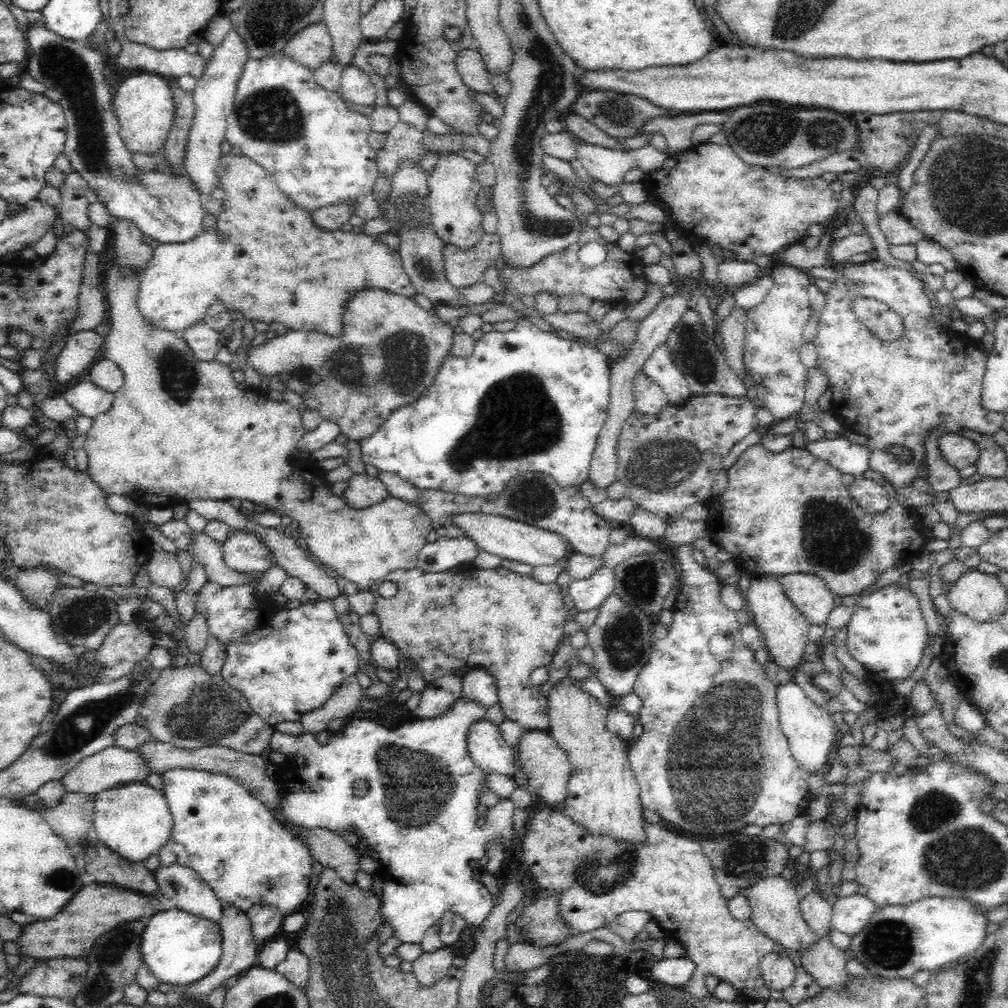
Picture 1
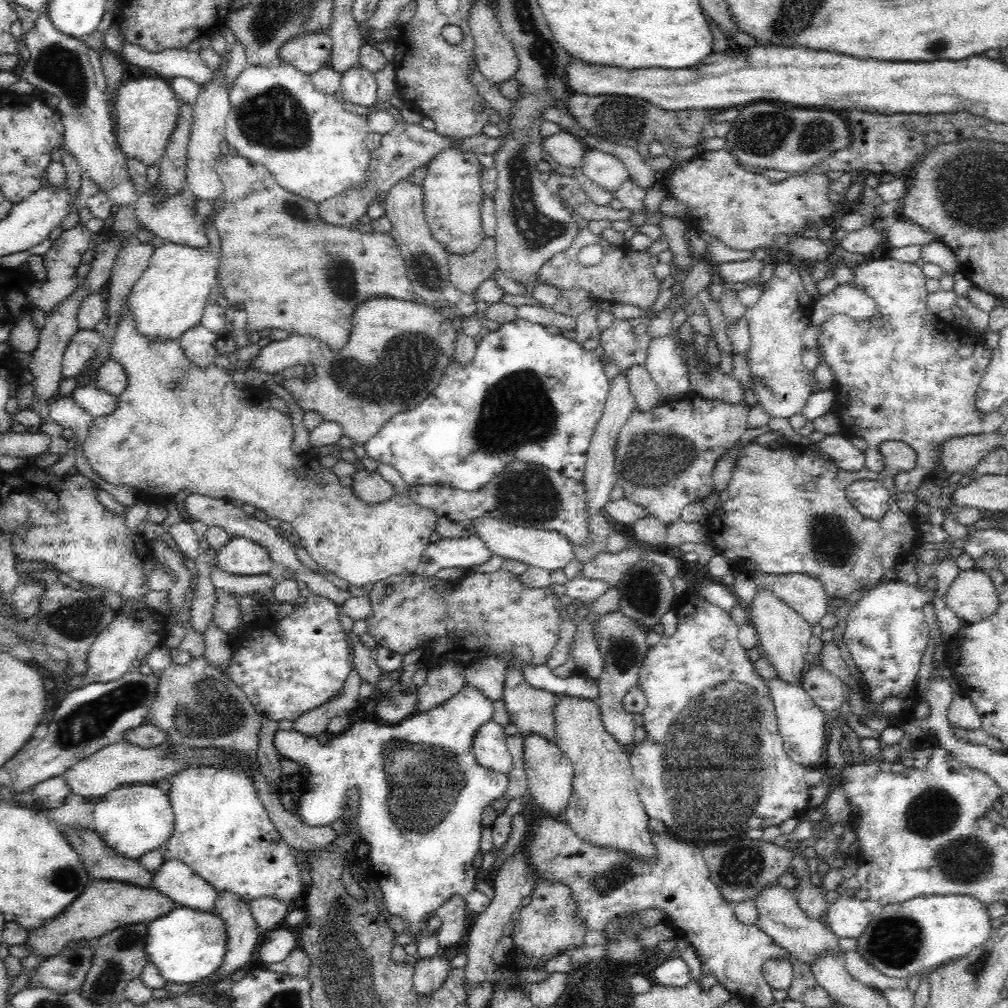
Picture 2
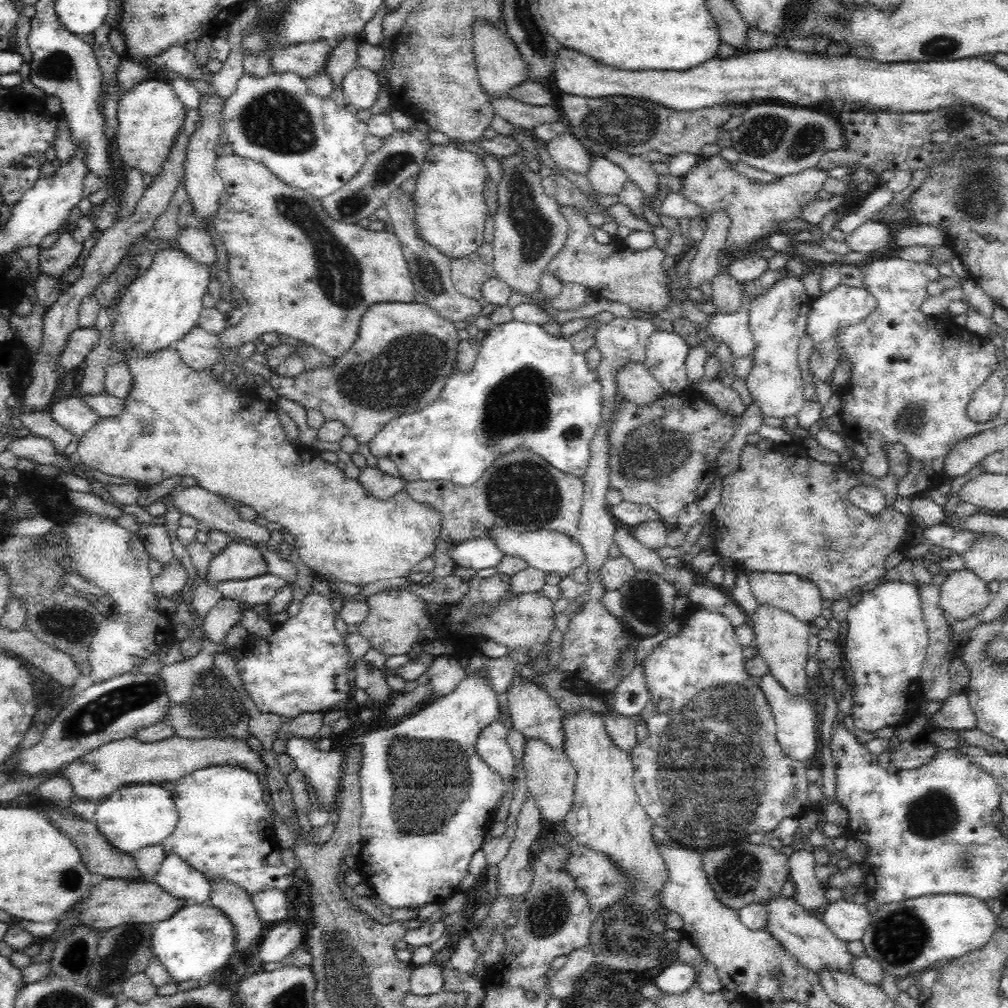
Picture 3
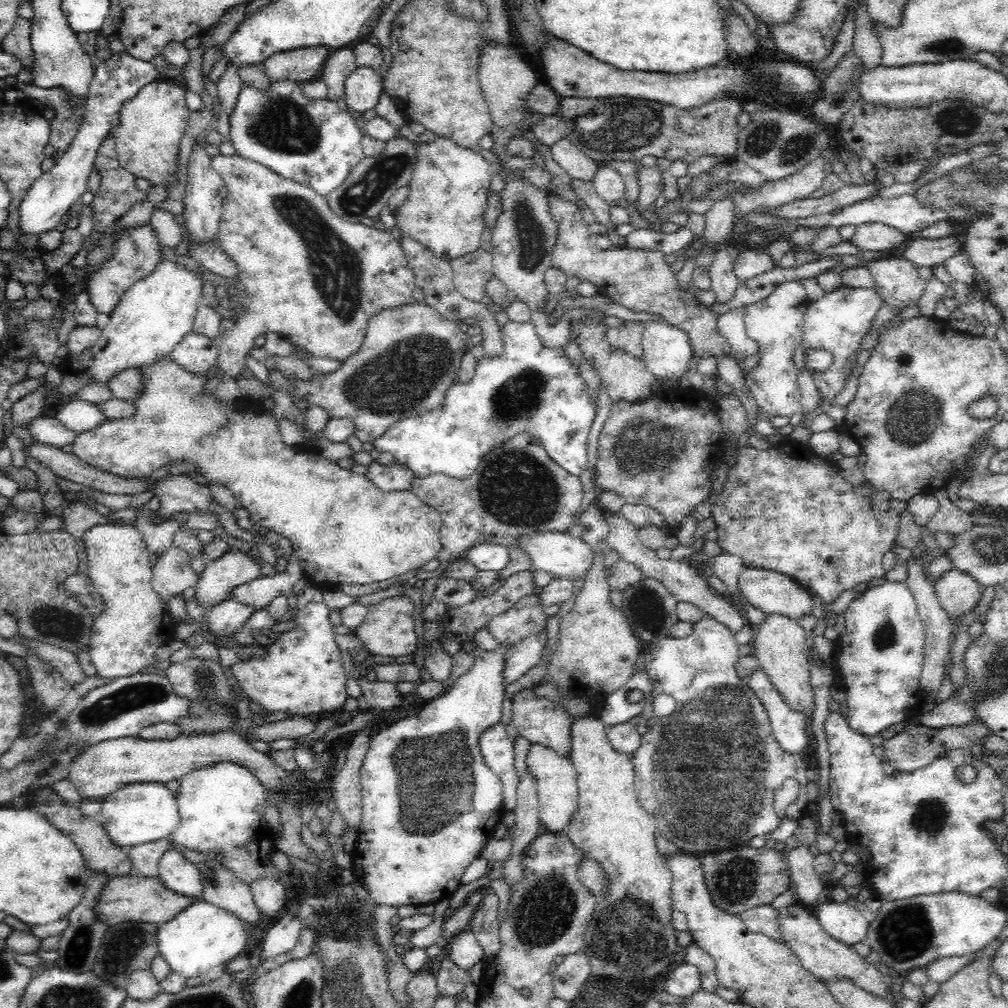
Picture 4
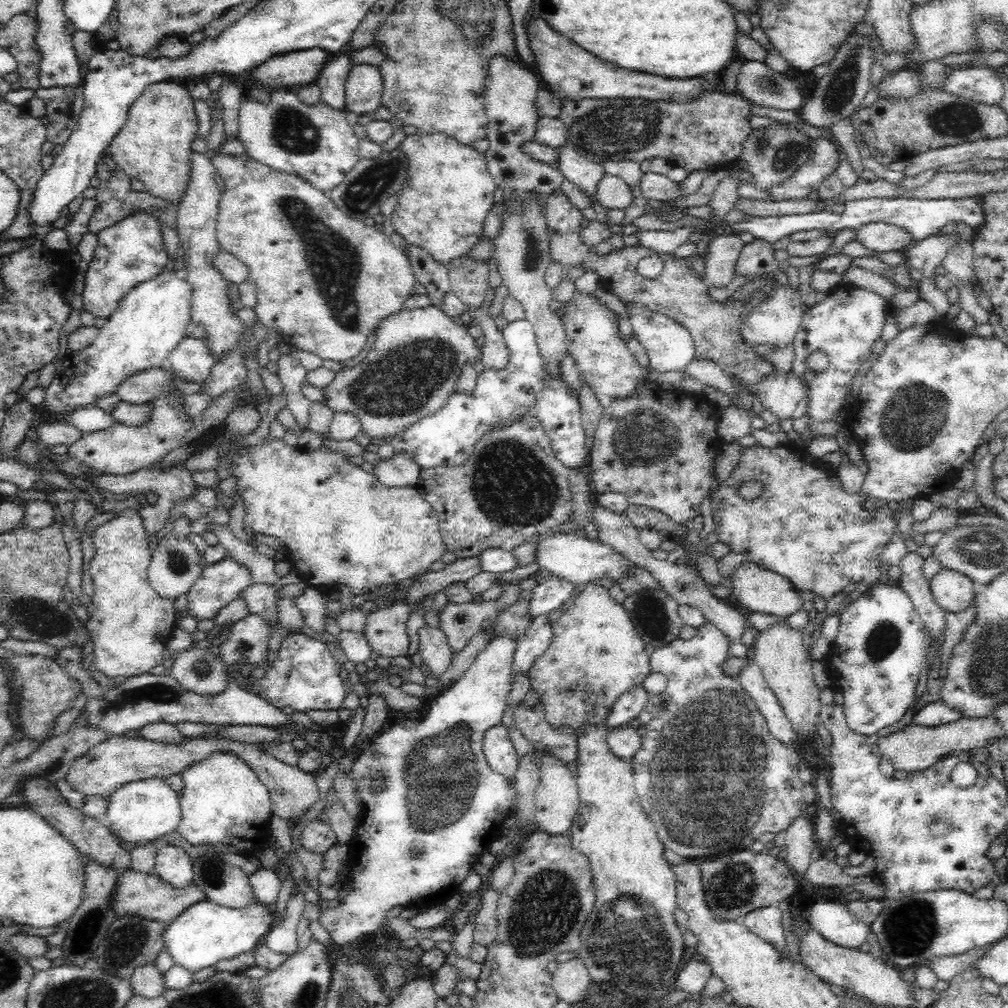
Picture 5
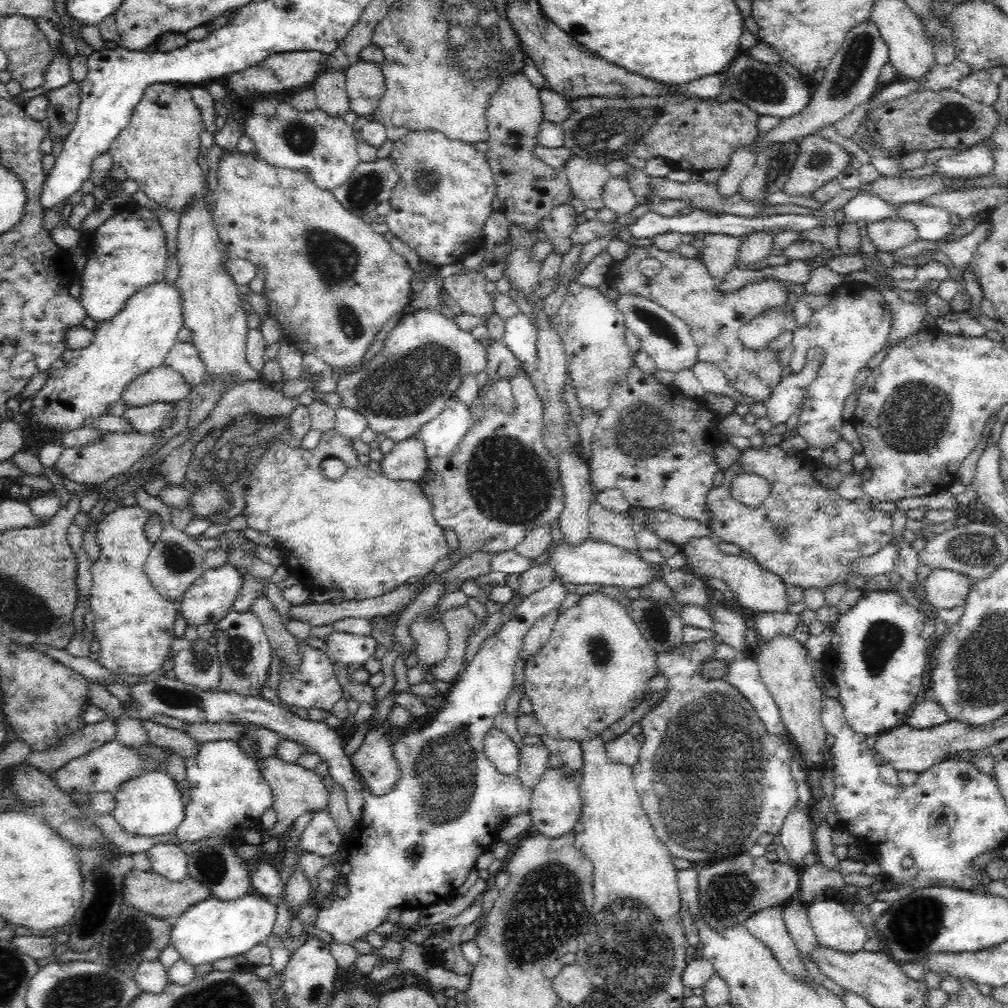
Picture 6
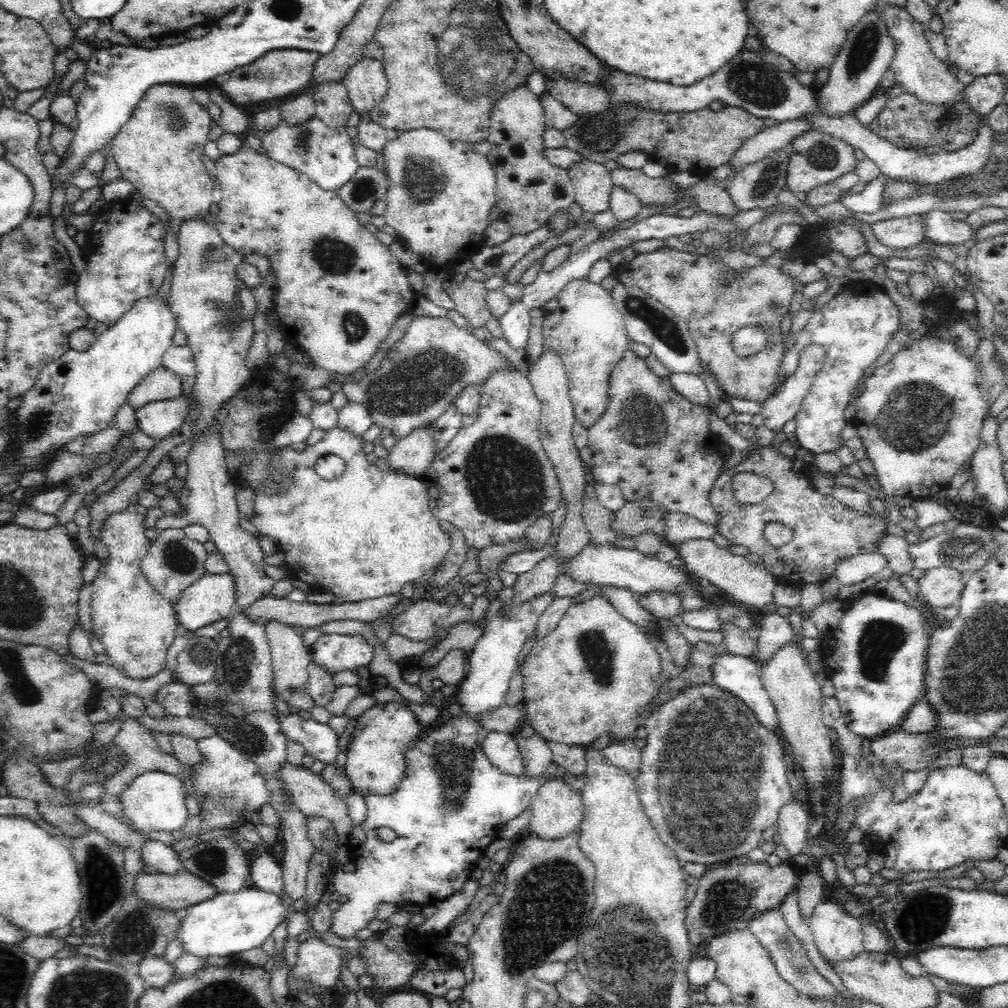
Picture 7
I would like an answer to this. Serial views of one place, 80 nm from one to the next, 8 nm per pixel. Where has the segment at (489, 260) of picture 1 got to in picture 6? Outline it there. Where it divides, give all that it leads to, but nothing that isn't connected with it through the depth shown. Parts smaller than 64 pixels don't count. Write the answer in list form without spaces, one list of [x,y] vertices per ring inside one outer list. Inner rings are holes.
[[[466,269],[463,274],[453,274],[444,278],[444,289],[465,314],[484,316],[490,314],[493,309],[492,295],[486,291],[488,282],[484,271]]]

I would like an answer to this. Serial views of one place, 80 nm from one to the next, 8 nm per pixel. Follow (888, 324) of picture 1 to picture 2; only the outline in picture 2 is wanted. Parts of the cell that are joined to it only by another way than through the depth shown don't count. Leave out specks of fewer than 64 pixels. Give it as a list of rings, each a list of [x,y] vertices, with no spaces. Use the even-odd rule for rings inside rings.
[[[838,285],[834,291],[828,295],[824,295],[819,302],[813,304],[813,311],[811,312],[811,322],[817,329],[822,326],[822,322],[832,316],[832,314],[847,314],[854,318],[854,320],[870,321],[872,325],[882,325],[881,316],[879,314],[878,305],[876,302],[867,296],[864,292],[851,288],[850,286]]]

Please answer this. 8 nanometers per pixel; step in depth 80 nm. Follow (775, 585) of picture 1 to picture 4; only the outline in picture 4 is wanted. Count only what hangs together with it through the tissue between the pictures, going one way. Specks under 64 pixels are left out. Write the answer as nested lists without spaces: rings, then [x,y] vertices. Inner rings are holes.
[[[778,613],[765,615],[760,624],[754,626],[752,638],[753,655],[758,658],[763,671],[773,682],[776,690],[780,691],[782,699],[794,711],[812,716],[814,711],[814,694],[809,683],[810,649],[806,645],[806,630],[797,619],[782,616]]]

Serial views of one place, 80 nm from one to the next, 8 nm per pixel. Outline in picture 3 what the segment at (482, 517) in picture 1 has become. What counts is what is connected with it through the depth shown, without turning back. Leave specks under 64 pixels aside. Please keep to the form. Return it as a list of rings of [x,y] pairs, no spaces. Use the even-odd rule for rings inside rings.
[[[490,528],[488,535],[492,539],[492,545],[502,553],[502,556],[520,557],[528,563],[528,567],[537,568],[550,574],[568,577],[574,568],[584,564],[584,551],[582,551],[580,543],[561,532],[520,532],[519,529],[514,528]]]

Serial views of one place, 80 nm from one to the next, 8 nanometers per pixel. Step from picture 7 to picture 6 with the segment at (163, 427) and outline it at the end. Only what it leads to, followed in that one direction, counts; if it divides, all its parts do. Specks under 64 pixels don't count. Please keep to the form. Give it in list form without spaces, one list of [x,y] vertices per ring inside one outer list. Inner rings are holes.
[[[150,403],[142,406],[128,406],[120,414],[138,432],[156,432],[176,416],[176,409],[170,403]]]

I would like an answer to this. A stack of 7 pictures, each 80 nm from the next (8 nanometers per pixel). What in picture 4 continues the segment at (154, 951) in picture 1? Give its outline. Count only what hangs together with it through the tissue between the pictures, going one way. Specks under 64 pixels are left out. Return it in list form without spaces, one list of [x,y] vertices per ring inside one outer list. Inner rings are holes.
[[[195,900],[172,920],[158,925],[156,943],[158,954],[168,963],[170,972],[188,979],[206,974],[214,966],[226,965],[230,959],[244,954],[250,936],[252,931],[248,933],[246,923],[236,915],[204,900]]]

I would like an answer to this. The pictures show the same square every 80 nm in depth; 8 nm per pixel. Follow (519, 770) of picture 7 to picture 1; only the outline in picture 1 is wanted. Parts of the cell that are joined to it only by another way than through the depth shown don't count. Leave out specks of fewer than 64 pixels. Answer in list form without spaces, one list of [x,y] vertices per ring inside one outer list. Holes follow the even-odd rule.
[[[478,720],[467,731],[467,750],[474,765],[485,775],[506,775],[514,778],[517,772],[514,752],[503,740],[498,725]]]

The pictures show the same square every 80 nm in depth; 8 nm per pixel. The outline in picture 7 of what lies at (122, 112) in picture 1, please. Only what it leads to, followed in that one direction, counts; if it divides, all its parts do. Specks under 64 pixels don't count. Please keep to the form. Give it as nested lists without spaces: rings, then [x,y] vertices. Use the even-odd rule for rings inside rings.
[[[155,84],[148,88],[139,103],[134,107],[128,122],[111,140],[108,152],[112,154],[119,166],[123,178],[130,180],[144,199],[158,202],[168,216],[177,222],[203,217],[207,219],[214,209],[218,194],[214,183],[202,165],[203,148],[208,136],[208,130],[213,125],[208,111],[202,109],[192,96],[192,91],[186,87],[174,84]]]

